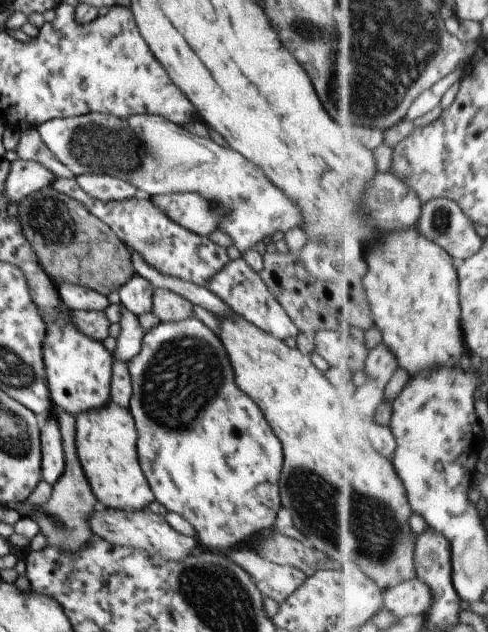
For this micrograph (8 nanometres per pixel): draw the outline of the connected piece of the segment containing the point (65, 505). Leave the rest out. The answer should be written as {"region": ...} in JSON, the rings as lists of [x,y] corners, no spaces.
{"region":[[[54,410],[53,418],[56,419],[61,435],[64,467],[58,481],[51,485],[51,494],[45,503],[37,509],[37,514],[32,519],[37,523],[40,533],[46,538],[46,544],[64,548],[69,552],[77,552],[82,546],[92,540],[87,517],[91,511],[98,507],[98,501],[89,488],[87,479],[82,471],[75,448],[75,416],[68,415],[62,410]]]}

